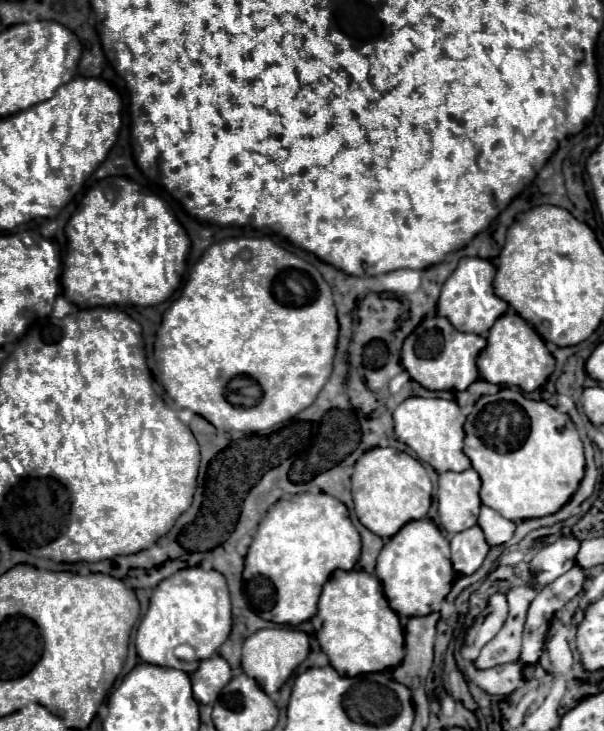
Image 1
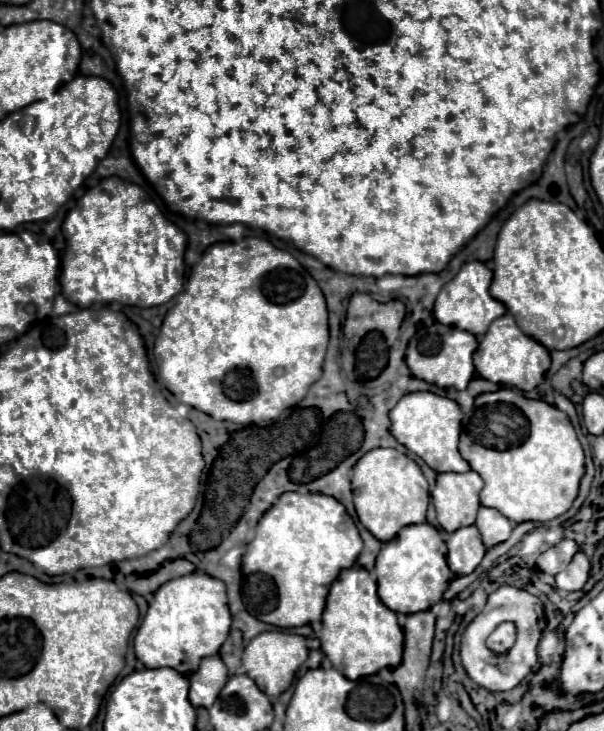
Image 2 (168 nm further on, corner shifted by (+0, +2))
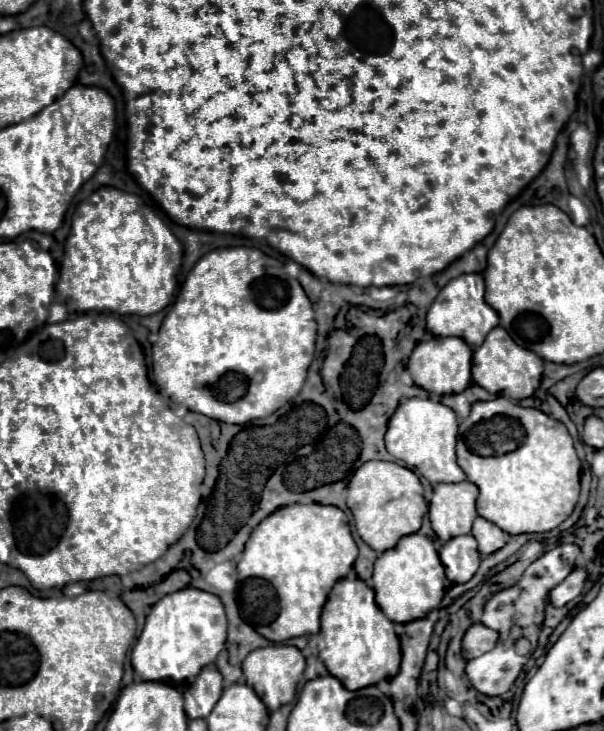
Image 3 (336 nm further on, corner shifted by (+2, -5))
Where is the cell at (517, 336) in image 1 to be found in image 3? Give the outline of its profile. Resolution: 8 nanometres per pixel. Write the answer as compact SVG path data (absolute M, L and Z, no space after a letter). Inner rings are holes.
M503 327L491 329L491 333L485 337L485 343L475 349L473 353L473 367L471 377L473 383L487 389L493 395L505 395L509 399L525 399L531 397L533 391L539 387L543 373L543 359L529 349L523 349L511 341L509 333Z

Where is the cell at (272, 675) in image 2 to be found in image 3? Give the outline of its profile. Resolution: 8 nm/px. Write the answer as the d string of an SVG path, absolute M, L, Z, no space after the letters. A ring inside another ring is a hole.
M271 645L271 647L255 649L243 661L243 673L247 685L251 685L255 693L259 693L261 701L269 707L269 711L275 711L281 705L293 701L297 693L297 683L303 677L303 669L305 669L305 659L301 651L291 645Z

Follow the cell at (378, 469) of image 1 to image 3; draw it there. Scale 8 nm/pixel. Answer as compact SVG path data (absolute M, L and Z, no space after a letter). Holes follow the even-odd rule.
M367 461L353 473L347 487L347 507L353 513L359 537L377 553L391 549L401 537L417 533L427 513L423 485L417 475L407 467L387 461Z

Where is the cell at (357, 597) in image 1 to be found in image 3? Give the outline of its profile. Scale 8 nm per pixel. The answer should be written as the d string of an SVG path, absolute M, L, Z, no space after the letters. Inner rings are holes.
M341 579L335 583L321 613L321 631L317 639L319 659L329 673L351 691L377 685L399 673L401 649L393 623L375 605L373 589L361 579Z

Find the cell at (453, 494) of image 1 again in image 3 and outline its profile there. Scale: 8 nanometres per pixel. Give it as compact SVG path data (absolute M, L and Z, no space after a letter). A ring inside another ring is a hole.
M469 481L435 485L429 503L429 519L439 541L445 543L451 537L471 533L473 519L477 517L477 493L479 489Z

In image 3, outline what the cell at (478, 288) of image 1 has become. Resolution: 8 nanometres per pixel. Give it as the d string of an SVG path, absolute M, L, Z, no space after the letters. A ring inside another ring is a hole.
M479 273L459 275L451 279L441 289L441 293L427 311L427 331L435 337L453 335L467 341L471 347L479 347L485 341L487 333L499 325L499 315L485 303L483 293L485 293L485 281Z

